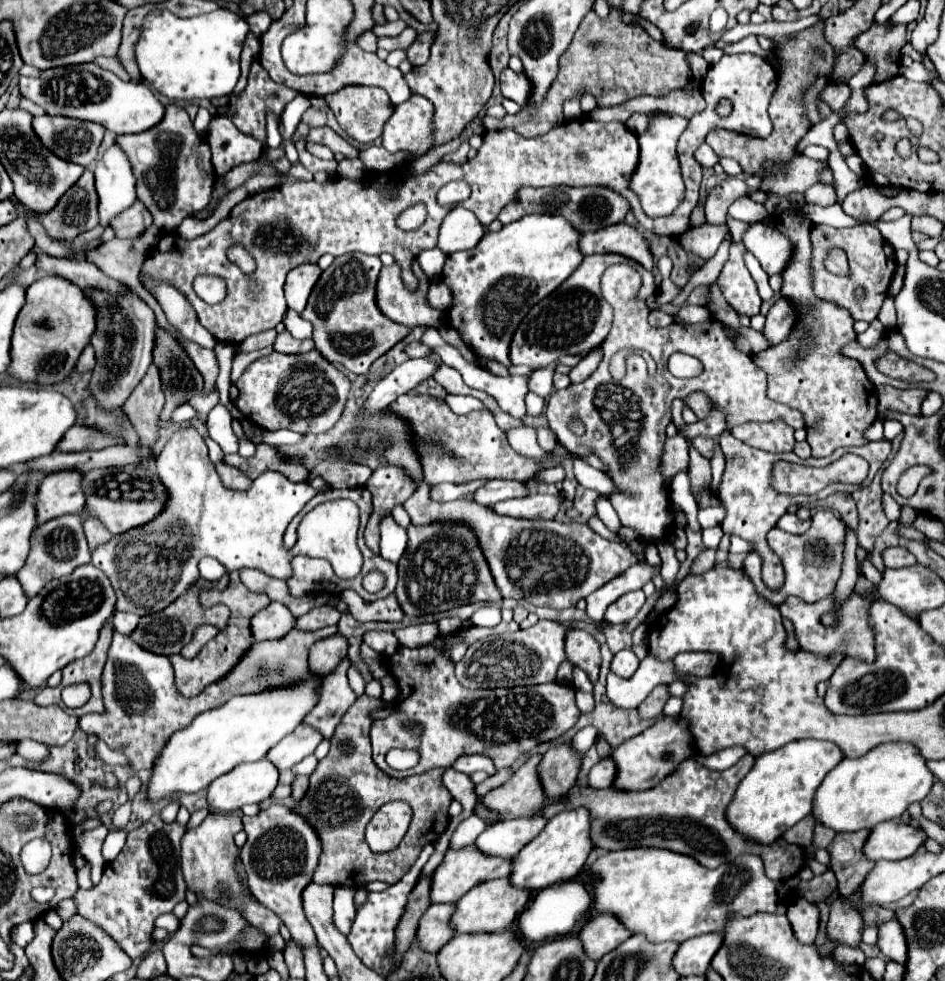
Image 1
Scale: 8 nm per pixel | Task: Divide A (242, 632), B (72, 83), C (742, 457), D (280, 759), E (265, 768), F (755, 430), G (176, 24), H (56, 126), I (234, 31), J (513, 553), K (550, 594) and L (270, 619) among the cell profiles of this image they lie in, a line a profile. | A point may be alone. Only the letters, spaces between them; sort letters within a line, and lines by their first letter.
A
B
C
D
E
F
G I
H
J K
L

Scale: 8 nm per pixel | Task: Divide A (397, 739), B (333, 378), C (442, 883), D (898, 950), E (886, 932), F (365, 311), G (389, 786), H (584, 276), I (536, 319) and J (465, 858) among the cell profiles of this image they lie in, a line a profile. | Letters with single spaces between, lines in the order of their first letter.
A
B
C J
D E
F
G
H I

